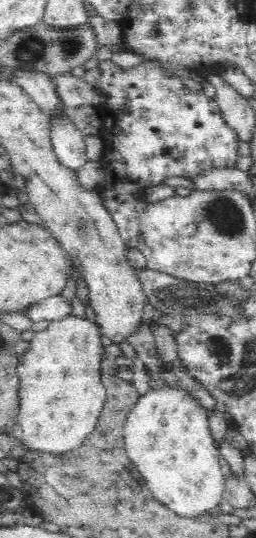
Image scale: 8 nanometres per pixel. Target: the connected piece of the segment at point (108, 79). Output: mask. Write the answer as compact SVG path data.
M111 61L99 63L102 74L96 83L108 96L105 103L96 106L102 119L101 137L105 152L101 158L105 178L97 188L104 207L112 216L126 247L138 247L140 236L139 215L146 205L137 200L134 194L160 185L167 177L191 178L211 167L235 167L239 160L238 141L235 132L225 124L219 104L206 96L203 91L188 91L182 82L182 75L167 74L149 64L122 70Z

